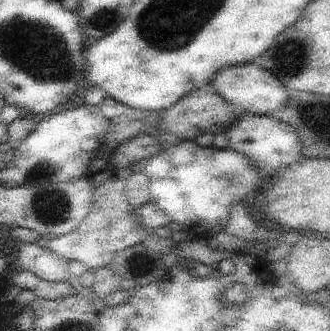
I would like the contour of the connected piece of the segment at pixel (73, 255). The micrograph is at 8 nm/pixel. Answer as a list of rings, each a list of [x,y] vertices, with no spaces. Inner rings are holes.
[[[134,169],[112,170],[111,177],[103,185],[94,188],[90,213],[79,224],[77,229],[64,236],[47,240],[47,248],[69,260],[77,260],[89,265],[92,269],[111,266],[116,253],[142,243],[148,229],[141,216],[128,202],[126,196],[127,182]]]

